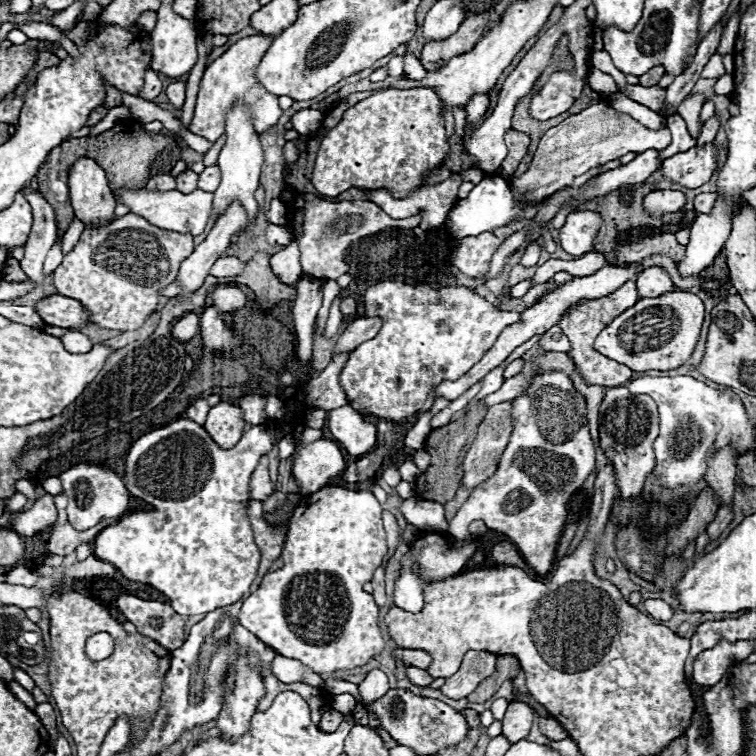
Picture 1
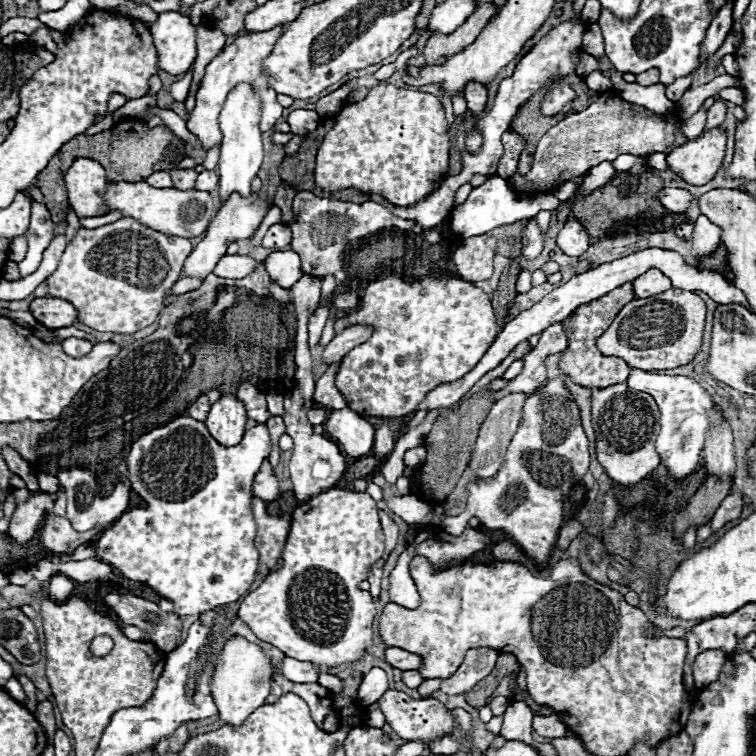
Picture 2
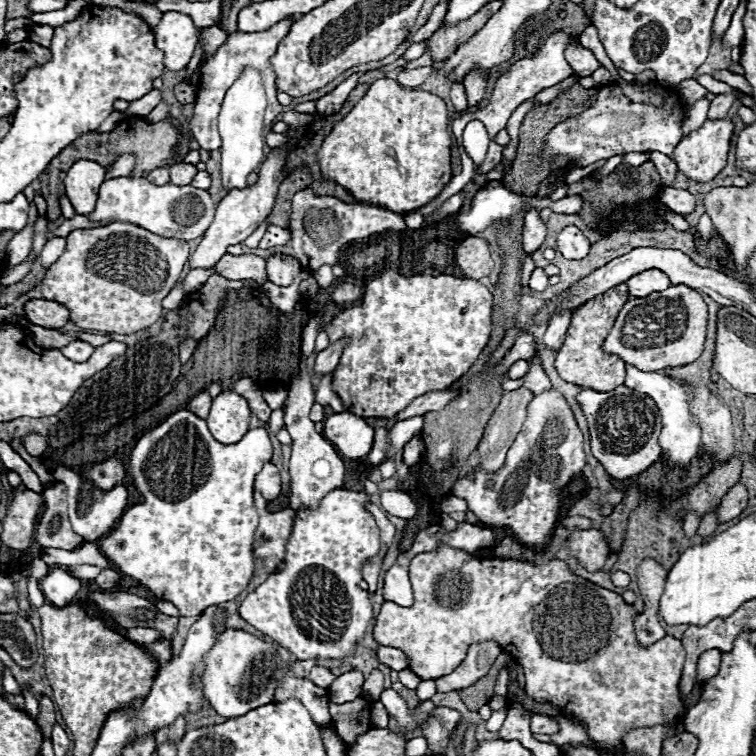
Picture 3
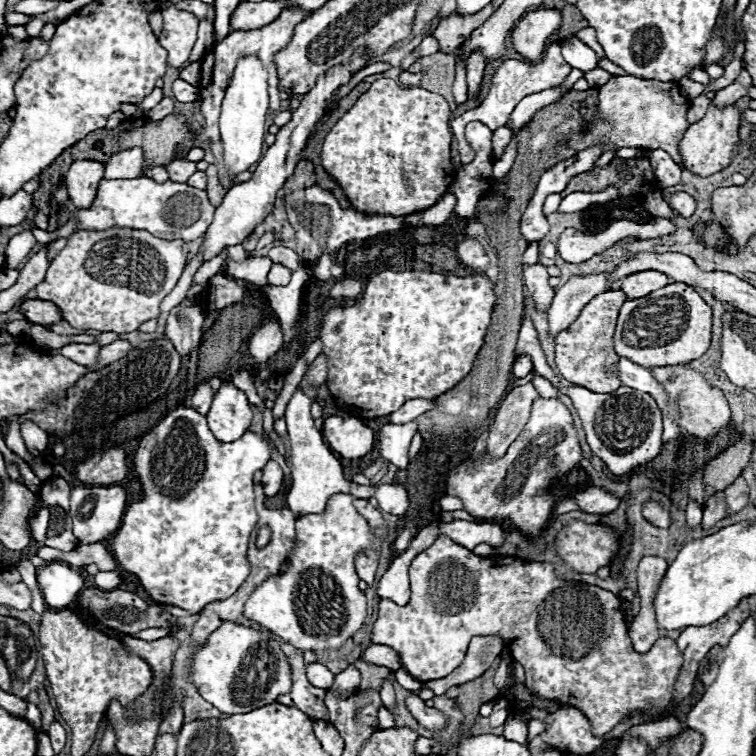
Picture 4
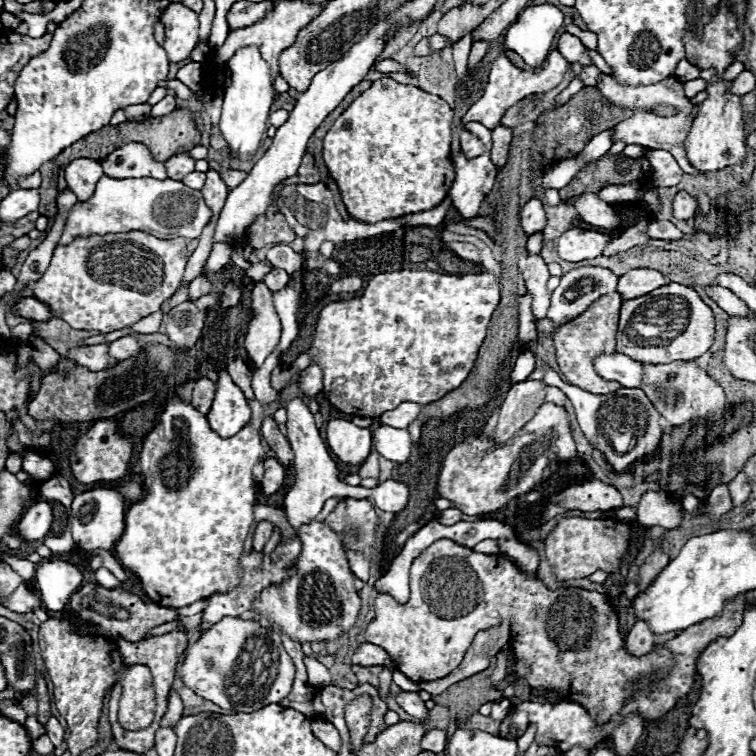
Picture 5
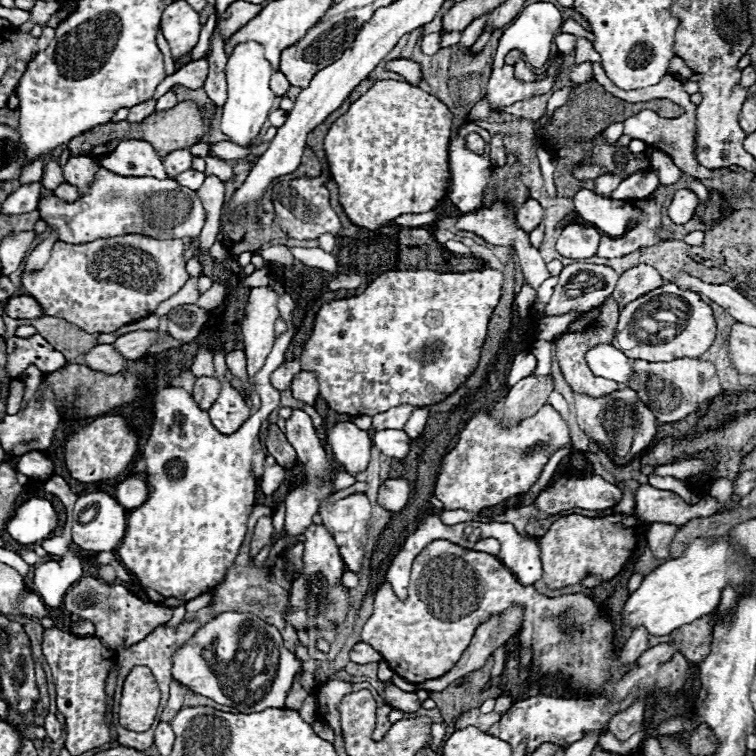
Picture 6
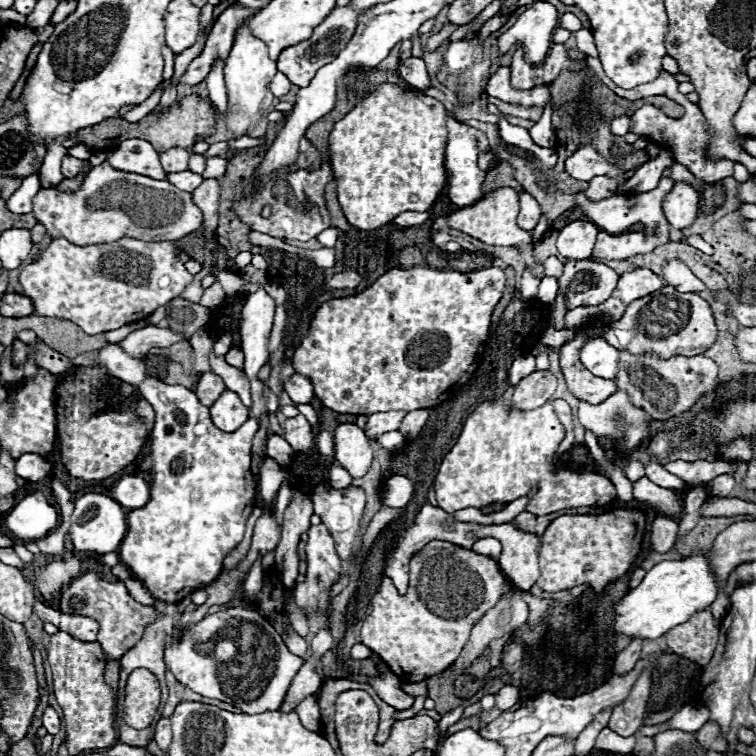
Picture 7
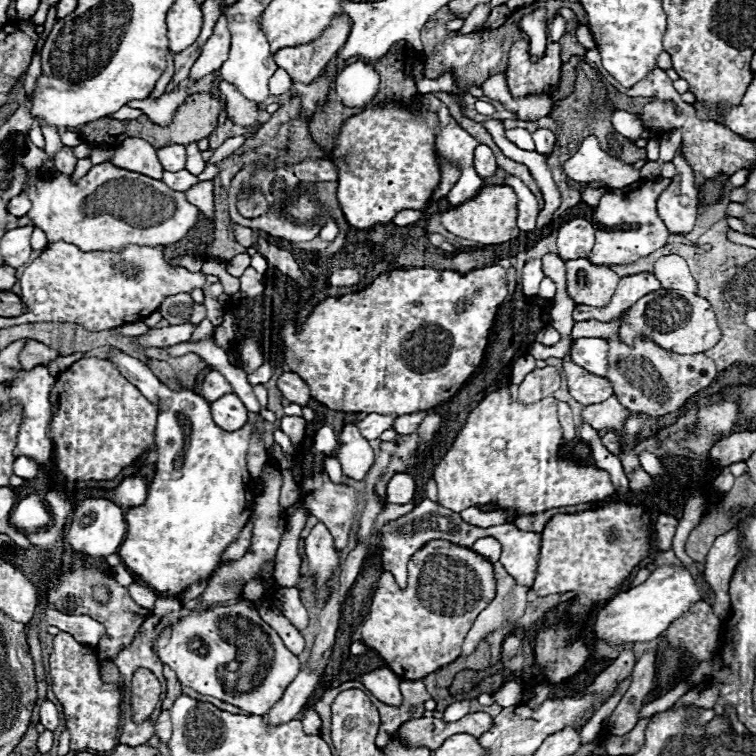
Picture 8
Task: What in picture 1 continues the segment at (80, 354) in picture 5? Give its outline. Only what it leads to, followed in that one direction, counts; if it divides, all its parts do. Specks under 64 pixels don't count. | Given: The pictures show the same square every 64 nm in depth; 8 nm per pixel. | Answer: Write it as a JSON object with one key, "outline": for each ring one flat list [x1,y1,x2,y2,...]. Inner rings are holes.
{"outline":[[68,330,62,336,62,342,64,342,66,350,70,350,72,354,86,354,86,352,92,350,92,342,84,334,80,334,76,330]]}

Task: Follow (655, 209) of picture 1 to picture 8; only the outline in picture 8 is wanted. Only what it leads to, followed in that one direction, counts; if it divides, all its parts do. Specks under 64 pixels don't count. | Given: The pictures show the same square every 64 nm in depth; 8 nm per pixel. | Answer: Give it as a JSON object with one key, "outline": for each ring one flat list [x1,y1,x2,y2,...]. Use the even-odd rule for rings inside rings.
{"outline":[[676,154,672,164,678,168,678,176,658,198,658,214,664,220,670,234,684,234,694,228,698,212,698,188,686,160]]}

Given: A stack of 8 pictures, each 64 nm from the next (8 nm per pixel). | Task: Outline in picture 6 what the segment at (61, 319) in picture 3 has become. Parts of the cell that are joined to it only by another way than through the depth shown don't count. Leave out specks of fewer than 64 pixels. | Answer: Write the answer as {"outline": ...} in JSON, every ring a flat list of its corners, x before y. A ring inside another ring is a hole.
{"outline":[[14,296,6,302,6,314,10,318,42,318,42,306,30,296]]}

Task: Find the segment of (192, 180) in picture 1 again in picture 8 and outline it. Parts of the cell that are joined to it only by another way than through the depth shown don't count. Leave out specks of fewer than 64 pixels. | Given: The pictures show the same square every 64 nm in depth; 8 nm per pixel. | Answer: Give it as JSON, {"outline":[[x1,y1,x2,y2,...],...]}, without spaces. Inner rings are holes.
{"outline":[[178,144,160,148,158,158,160,158,160,164,164,166,164,170,184,170,184,166,186,166,186,148,178,146]]}

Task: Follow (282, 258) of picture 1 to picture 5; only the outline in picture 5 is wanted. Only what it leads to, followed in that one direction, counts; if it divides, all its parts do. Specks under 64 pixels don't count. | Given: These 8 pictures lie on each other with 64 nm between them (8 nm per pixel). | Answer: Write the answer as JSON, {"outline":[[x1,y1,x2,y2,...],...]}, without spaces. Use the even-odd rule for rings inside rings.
{"outline":[[272,268,272,272,266,274,264,278,264,284,270,288,270,290,280,290,282,286,286,286,290,280,290,276,282,270,282,268]]}

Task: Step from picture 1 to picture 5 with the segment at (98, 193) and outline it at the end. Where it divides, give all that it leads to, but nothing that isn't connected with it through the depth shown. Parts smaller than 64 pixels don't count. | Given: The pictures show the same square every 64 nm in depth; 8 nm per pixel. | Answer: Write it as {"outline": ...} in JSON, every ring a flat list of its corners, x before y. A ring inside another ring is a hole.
{"outline":[[76,158,66,166,64,176,66,176,68,188,76,194,78,202,86,202,94,194,96,182,104,176,104,172,98,160]]}

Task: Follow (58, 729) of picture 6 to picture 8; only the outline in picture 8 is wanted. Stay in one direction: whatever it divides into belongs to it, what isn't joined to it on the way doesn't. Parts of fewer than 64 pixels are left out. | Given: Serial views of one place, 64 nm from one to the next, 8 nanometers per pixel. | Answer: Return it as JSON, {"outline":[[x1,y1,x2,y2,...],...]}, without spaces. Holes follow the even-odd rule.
{"outline":[[46,700,46,702,42,704,42,708,40,708,40,724,44,724,46,730,54,732,54,730,58,728,58,722,60,722,60,718,58,718,56,706,54,706,50,700]]}

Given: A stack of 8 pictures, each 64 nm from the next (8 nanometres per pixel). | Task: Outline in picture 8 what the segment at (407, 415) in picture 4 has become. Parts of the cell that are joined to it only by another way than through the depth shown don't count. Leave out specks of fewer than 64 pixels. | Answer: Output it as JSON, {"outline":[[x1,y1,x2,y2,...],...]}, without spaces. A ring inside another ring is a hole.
{"outline":[[368,414,362,422,356,422,356,426,360,428,360,432,362,432,362,436,366,438,366,440,376,440,376,438,380,438,380,434,384,432,384,430,390,430,392,426,394,426,394,420,396,420,398,416,384,416,384,414]]}

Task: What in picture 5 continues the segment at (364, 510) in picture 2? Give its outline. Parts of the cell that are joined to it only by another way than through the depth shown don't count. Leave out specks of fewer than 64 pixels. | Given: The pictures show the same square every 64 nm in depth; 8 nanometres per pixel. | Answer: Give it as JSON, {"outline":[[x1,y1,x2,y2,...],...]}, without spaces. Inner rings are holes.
{"outline":[[308,522,298,528,298,536,302,542,302,552,298,554,296,566,292,570,292,576,286,582,266,586,258,598,254,598,250,612,258,614,260,618,266,618,270,626,280,630,280,634,290,636,292,640,304,644,304,642,334,642,342,634,346,634,350,628,356,626,360,608,362,608,362,598,358,596,358,590,354,588,354,574,348,564,346,556,346,546,342,538,324,522]]}

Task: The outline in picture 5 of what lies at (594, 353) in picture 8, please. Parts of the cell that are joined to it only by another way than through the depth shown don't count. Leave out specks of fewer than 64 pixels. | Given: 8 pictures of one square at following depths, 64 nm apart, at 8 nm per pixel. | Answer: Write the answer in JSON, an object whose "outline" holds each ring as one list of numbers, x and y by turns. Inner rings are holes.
{"outline":[[602,354,594,362,596,372,606,380,616,380,622,388,642,388,644,370,640,362,634,362,626,354]]}

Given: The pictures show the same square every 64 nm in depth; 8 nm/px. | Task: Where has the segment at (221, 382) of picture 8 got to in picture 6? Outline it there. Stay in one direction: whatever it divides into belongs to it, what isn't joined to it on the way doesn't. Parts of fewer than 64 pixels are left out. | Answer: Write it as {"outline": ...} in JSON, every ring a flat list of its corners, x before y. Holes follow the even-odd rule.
{"outline":[[202,376,196,380,192,396,202,410,208,410,214,404,214,400,218,398,218,392,220,392,220,382,216,378]]}

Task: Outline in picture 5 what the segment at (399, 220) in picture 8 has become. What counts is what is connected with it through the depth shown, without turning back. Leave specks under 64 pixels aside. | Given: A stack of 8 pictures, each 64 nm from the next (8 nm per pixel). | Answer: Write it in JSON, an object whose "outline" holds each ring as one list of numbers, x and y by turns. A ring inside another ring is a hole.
{"outline":[[446,196,446,198,444,198,438,206,434,206,432,210,402,216,400,222,402,222,404,226,438,226,438,224,444,222,444,218,446,218,450,206,452,206,452,198]]}

